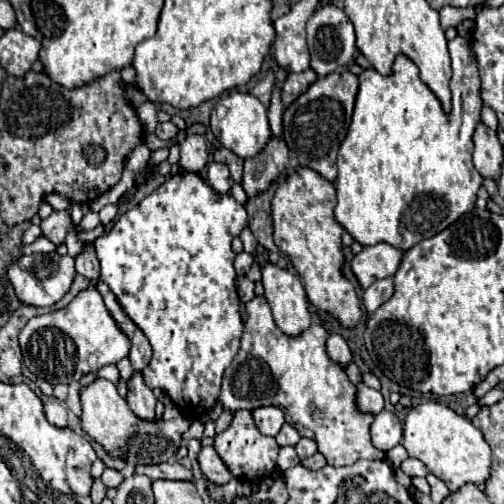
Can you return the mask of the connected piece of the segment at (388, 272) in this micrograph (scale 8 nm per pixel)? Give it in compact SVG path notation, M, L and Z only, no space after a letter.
M375 244L365 246L359 254L351 260L351 270L359 280L361 288L367 290L375 280L393 276L401 262L401 252L389 244Z

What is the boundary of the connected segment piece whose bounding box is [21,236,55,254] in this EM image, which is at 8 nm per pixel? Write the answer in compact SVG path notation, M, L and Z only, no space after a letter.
M41 236L41 238L37 238L33 244L23 246L21 254L31 254L31 252L53 252L53 250L55 250L55 244L51 244L45 236Z

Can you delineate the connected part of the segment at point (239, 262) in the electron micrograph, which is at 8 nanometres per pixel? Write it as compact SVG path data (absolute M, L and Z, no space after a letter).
M247 252L237 254L237 258L235 258L235 272L237 272L237 276L245 276L249 272L251 264L253 264L253 256L251 254L247 254Z

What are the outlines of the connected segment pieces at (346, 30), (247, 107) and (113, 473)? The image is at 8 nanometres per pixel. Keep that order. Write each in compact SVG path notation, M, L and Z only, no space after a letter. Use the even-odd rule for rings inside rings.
M323 4L315 10L315 14L307 20L307 44L311 52L311 68L317 72L317 76L327 76L343 66L347 66L353 56L355 56L355 32L353 24L347 18L347 14L333 6L333 4Z
M231 90L227 94L221 96L219 106L211 112L211 132L217 138L217 142L225 148L229 148L231 152L235 152L239 158L253 158L269 140L271 130L269 130L269 120L267 120L267 108L253 96L247 92L237 92ZM221 108L225 108L225 112L219 112Z
M105 468L105 472L103 472L103 476L101 476L101 482L107 486L107 488L117 488L121 482L123 482L123 474L121 472L117 472L117 470L109 470L109 468Z

